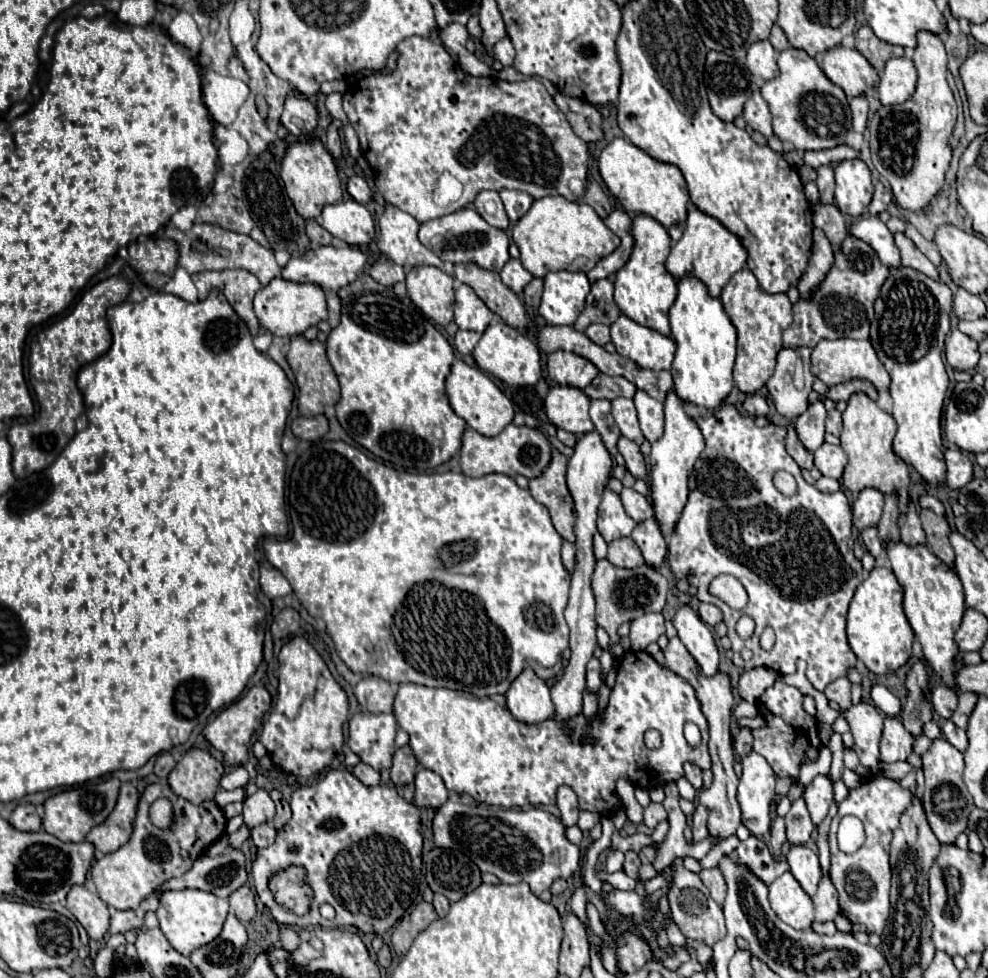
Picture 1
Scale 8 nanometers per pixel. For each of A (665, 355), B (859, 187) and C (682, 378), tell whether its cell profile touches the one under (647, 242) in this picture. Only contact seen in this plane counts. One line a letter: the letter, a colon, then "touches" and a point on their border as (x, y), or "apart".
A: touches (645, 326)
B: apart
C: touches (670, 308)

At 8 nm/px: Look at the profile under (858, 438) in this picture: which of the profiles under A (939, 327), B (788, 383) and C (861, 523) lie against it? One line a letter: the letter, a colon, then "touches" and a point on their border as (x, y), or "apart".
A: touches (891, 445)
B: apart
C: touches (872, 488)

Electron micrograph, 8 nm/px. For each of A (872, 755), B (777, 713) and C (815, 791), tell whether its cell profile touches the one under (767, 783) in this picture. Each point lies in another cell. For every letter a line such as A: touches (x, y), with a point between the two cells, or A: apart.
A: apart
B: touches (766, 761)
C: apart

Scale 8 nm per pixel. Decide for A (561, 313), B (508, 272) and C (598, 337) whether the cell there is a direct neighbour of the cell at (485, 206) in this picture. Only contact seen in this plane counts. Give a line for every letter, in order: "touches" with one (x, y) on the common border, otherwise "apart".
A: apart
B: apart
C: apart

